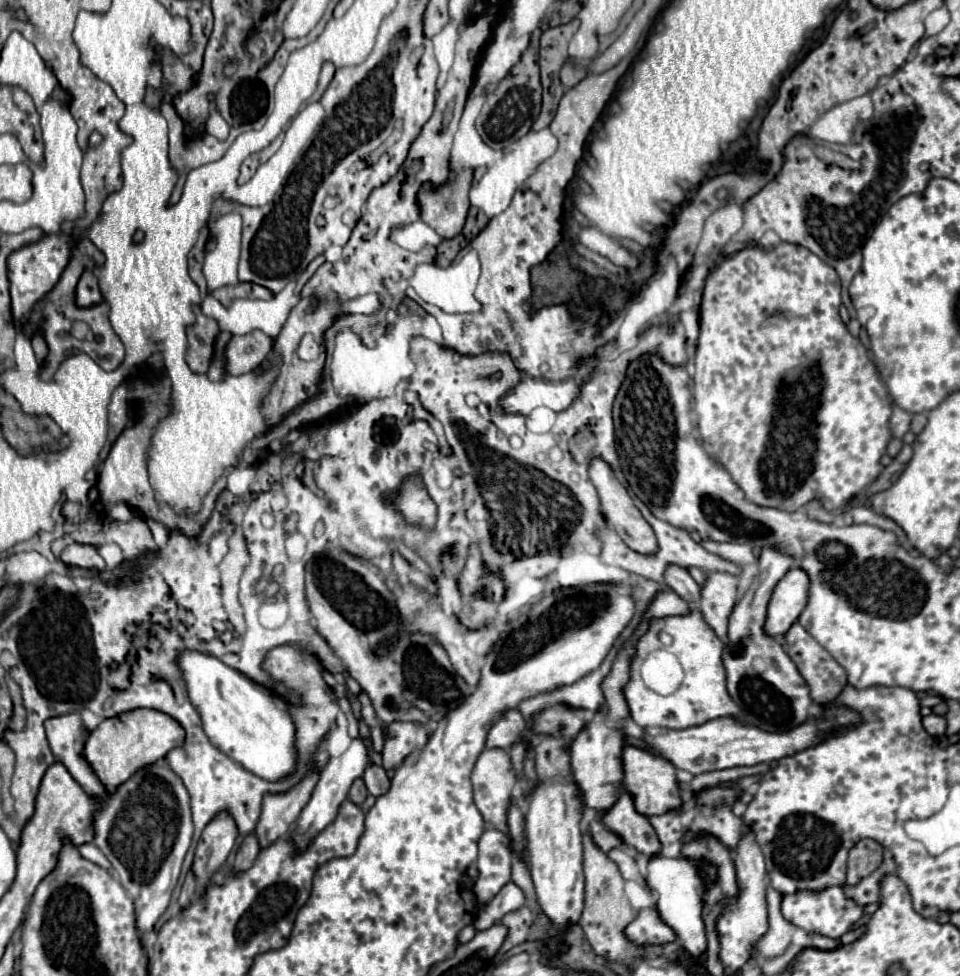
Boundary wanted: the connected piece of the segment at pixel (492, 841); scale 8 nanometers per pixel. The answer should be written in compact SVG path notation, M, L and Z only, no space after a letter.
M485 829L479 839L479 855L477 855L479 877L475 881L475 895L479 901L491 901L499 889L511 881L511 849L509 837L499 829Z

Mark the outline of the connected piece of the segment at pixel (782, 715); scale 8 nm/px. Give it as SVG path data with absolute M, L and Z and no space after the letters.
M767 547L759 557L759 571L751 581L751 587L741 601L733 607L729 617L729 635L723 651L723 663L727 669L727 689L733 701L741 707L743 713L755 713L751 723L761 729L793 729L809 717L809 687L799 675L793 661L783 651L777 639L771 639L763 633L767 603L773 587L789 571L793 559L781 555L779 551Z

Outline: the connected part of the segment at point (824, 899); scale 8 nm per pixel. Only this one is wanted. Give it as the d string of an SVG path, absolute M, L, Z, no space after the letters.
M827 887L823 891L805 889L805 891L799 891L793 895L783 895L783 899L781 899L781 913L789 923L793 923L795 927L799 927L807 933L817 933L823 937L831 937L835 941L839 941L839 937L843 933L847 933L863 917L863 913L865 913L863 909L865 909L863 905L855 903L853 899L849 899L845 895L843 887Z

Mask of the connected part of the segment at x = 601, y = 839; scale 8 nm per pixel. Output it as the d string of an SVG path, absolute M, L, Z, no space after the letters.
M591 821L589 823L589 833L591 833L591 839L595 841L595 845L599 845L599 849L603 849L605 853L613 847L619 847L621 845L621 839L615 835L615 833L609 833L605 831L603 823L601 821Z

